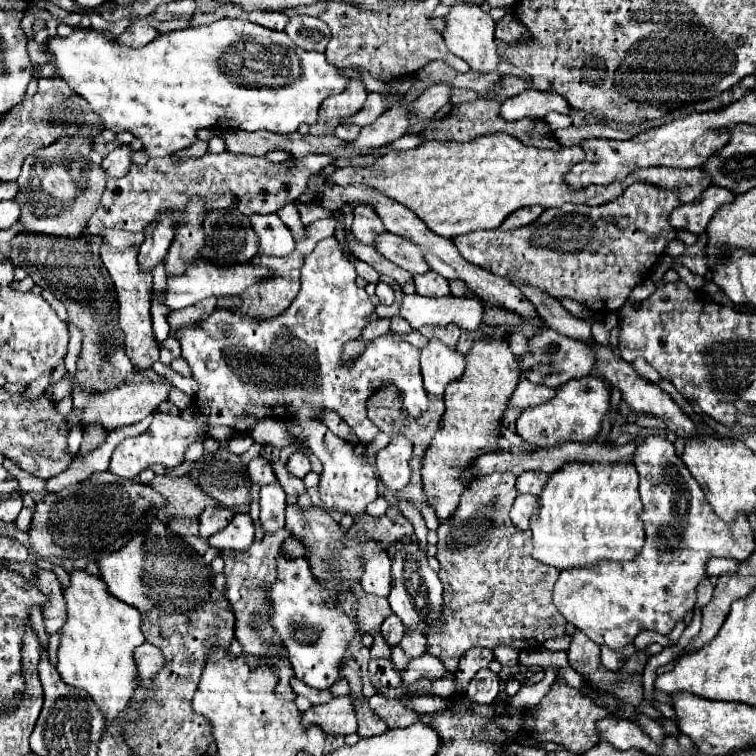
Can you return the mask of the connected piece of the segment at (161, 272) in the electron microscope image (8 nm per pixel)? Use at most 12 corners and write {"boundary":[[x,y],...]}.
{"boundary":[[164,261],[154,267],[154,291],[162,293],[162,285],[166,283]]}

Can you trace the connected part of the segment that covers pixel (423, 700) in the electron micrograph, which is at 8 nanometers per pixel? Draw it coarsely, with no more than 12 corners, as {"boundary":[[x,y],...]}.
{"boundary":[[418,697],[414,709],[434,713],[444,707],[442,697]]}

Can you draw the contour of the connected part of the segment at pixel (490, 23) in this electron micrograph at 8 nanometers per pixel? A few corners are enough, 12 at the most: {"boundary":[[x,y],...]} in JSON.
{"boundary":[[452,3],[442,37],[480,73],[496,71],[494,19]]}

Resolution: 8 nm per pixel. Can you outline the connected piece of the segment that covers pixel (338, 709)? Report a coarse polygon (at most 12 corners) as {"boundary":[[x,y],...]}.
{"boundary":[[348,695],[312,705],[304,725],[324,733],[356,733],[356,711]]}

